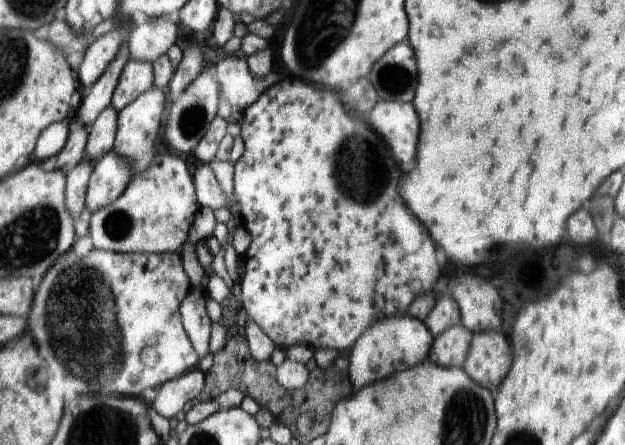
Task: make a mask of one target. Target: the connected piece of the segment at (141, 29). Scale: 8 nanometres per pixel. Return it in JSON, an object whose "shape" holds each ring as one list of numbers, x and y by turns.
{"shape":[[151,18,136,25,127,34,129,60,153,62,166,55,177,42,177,24,175,19]]}

